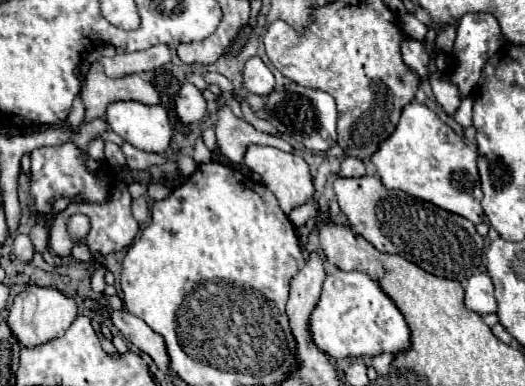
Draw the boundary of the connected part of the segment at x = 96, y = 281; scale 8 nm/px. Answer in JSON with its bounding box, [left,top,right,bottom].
[91,264,107,292]

